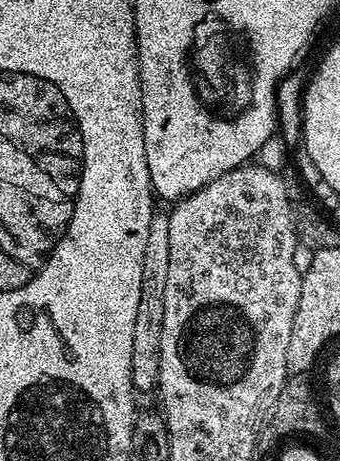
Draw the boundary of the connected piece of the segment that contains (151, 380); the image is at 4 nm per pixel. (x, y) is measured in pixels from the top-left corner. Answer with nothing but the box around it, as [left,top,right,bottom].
[131,213,169,392]

